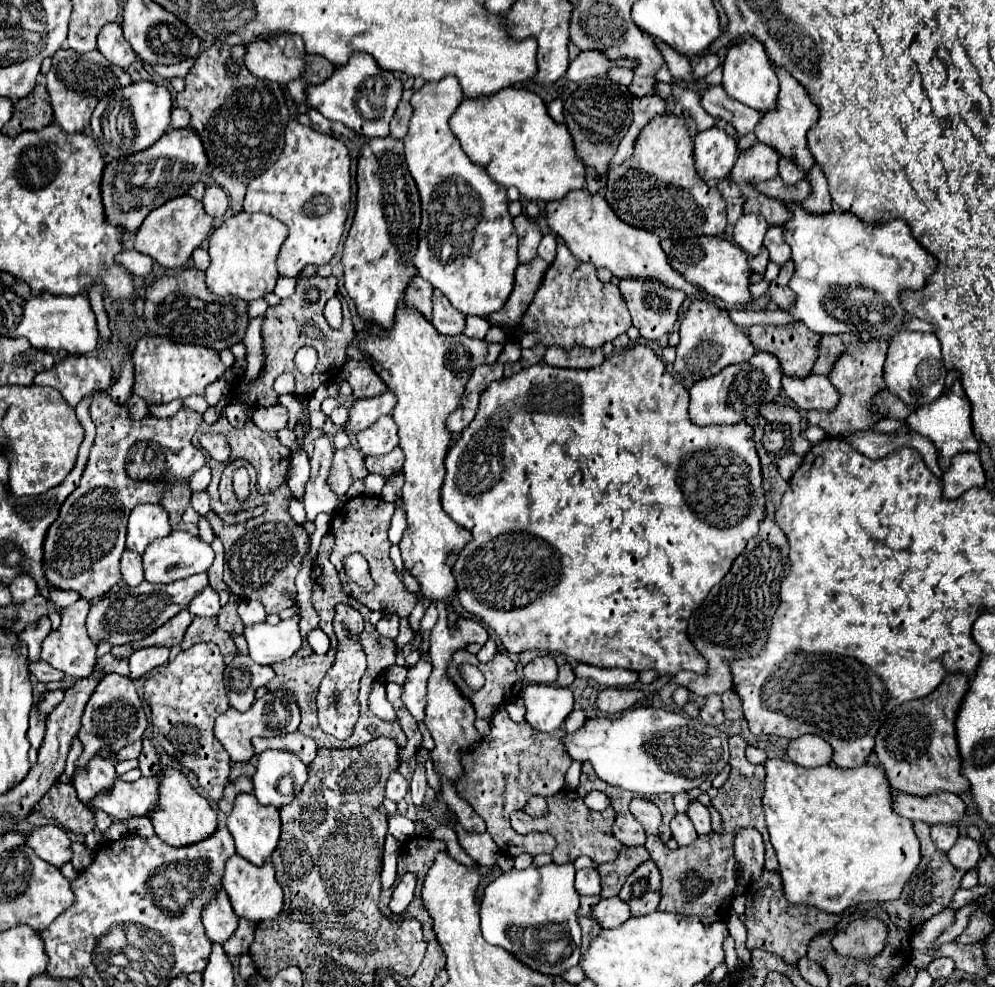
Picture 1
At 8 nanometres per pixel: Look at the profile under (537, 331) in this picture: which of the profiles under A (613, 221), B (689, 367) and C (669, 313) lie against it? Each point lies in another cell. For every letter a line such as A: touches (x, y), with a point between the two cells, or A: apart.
A: touches (574, 255)
B: apart
C: touches (626, 304)

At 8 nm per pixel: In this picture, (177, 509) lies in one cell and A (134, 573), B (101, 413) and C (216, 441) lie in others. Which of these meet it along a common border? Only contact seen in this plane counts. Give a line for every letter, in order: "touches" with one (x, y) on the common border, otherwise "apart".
A: apart
B: touches (179, 480)
C: apart

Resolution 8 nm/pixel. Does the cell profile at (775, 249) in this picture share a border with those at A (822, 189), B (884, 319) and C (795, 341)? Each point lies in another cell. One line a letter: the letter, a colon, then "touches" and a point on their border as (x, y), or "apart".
A: apart
B: touches (787, 243)
C: apart

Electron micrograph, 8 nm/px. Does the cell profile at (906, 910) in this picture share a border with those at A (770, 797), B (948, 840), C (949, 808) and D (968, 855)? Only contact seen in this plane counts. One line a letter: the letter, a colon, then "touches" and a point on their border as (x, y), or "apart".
A: touches (916, 865)
B: touches (934, 843)
C: touches (922, 821)
D: touches (953, 865)

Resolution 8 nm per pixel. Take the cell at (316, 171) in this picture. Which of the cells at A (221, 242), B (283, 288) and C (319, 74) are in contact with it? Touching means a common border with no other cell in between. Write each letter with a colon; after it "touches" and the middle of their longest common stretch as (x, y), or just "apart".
A: touches (280, 222)
B: touches (288, 275)
C: apart

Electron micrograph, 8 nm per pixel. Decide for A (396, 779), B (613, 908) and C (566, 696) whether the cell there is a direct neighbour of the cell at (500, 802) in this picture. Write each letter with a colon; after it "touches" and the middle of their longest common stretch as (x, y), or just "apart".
A: apart
B: apart
C: touches (541, 730)

